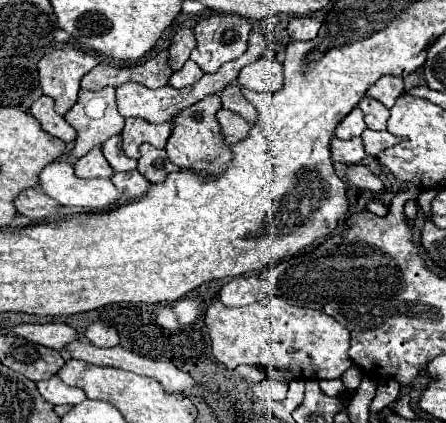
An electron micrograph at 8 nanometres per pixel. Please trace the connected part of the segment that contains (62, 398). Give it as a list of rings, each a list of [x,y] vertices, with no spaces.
[[[53,375],[47,381],[39,381],[37,389],[39,389],[41,397],[45,401],[49,401],[51,405],[77,405],[79,401],[87,399],[85,393],[83,393],[83,389],[65,385],[57,375]]]

